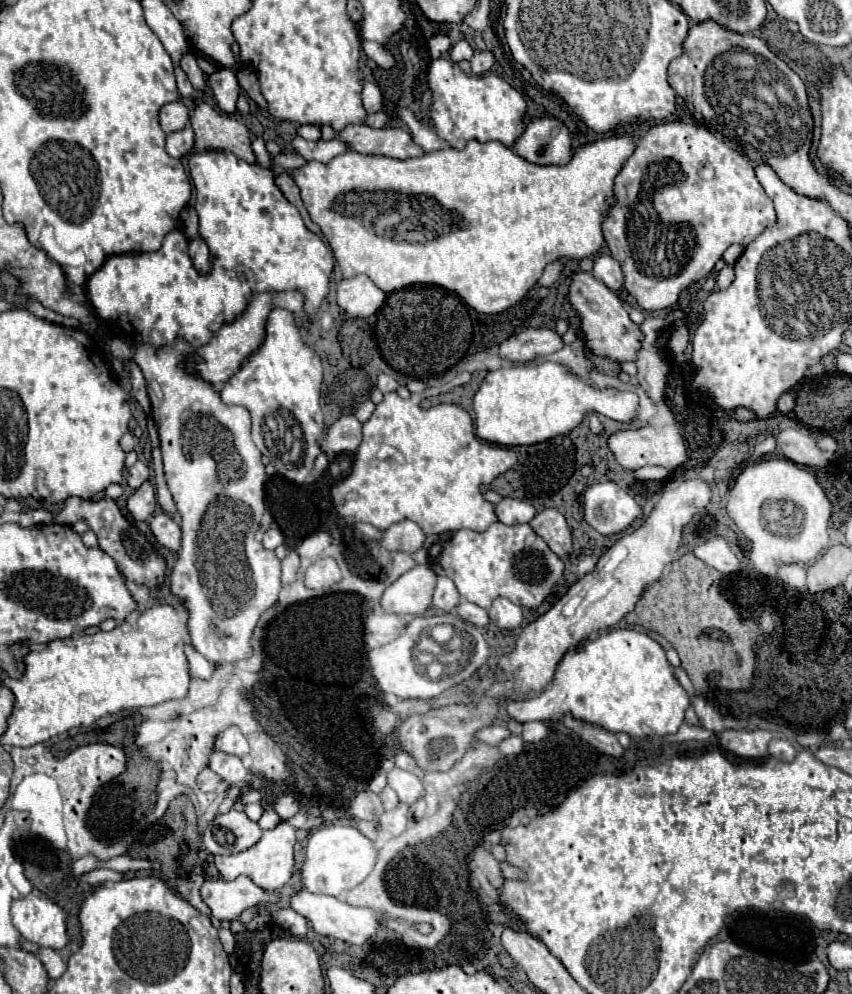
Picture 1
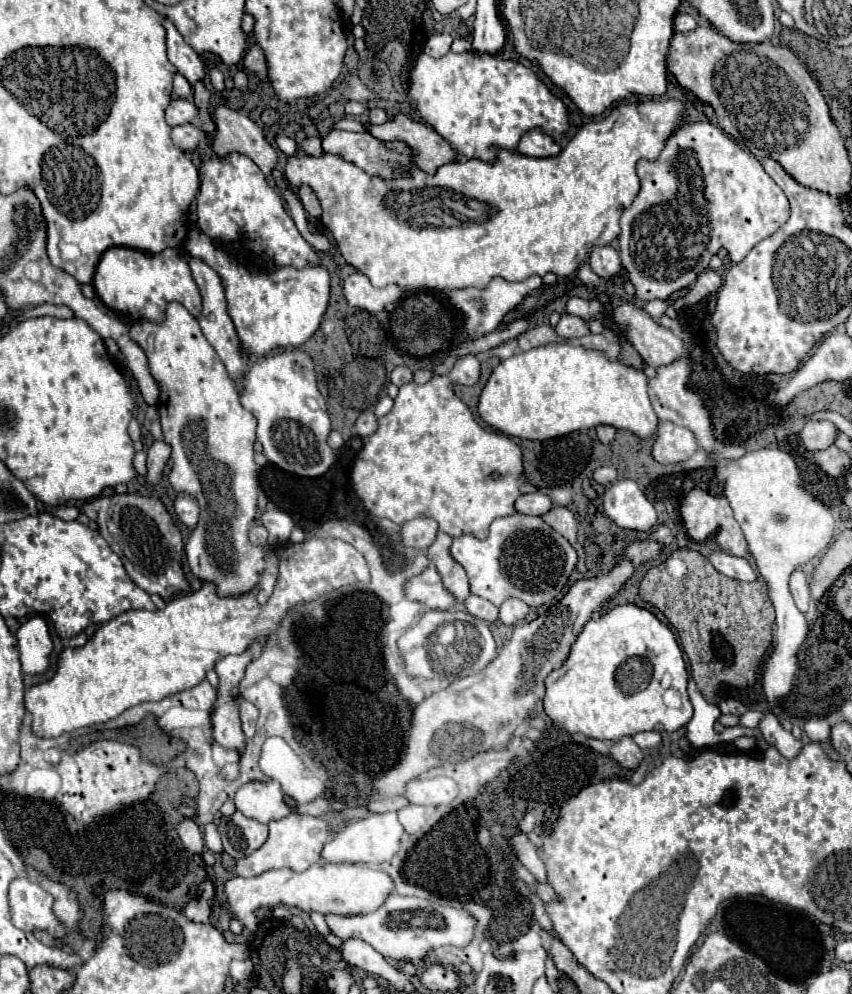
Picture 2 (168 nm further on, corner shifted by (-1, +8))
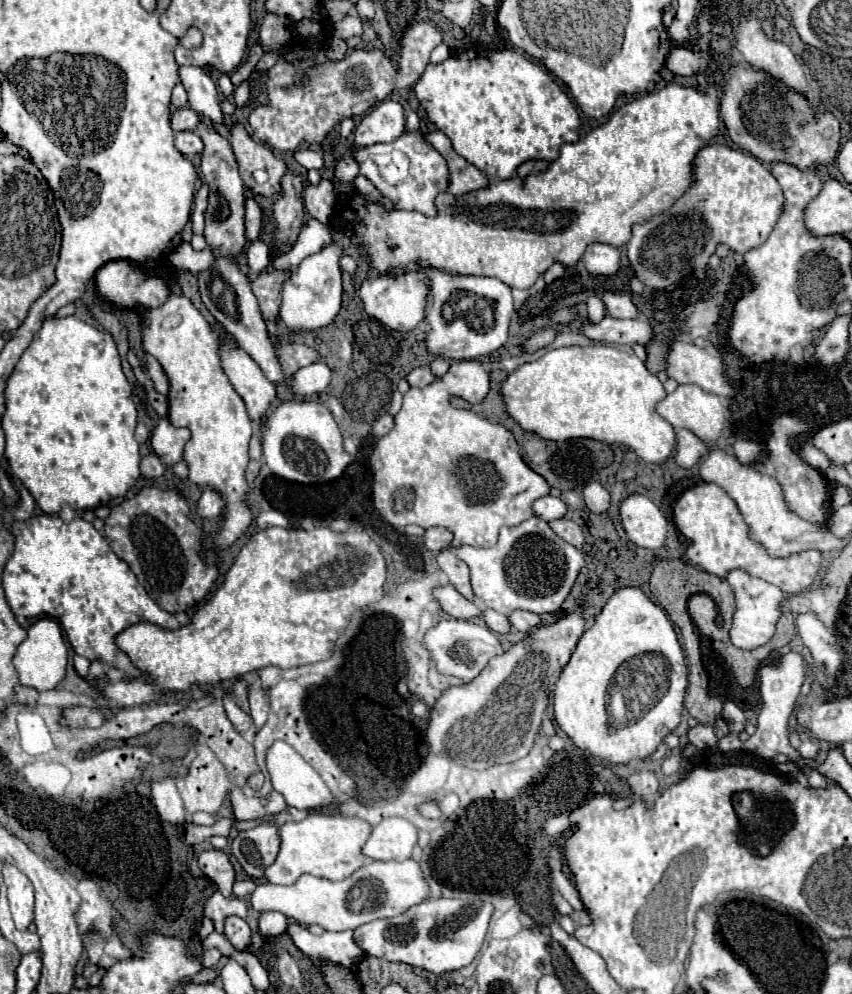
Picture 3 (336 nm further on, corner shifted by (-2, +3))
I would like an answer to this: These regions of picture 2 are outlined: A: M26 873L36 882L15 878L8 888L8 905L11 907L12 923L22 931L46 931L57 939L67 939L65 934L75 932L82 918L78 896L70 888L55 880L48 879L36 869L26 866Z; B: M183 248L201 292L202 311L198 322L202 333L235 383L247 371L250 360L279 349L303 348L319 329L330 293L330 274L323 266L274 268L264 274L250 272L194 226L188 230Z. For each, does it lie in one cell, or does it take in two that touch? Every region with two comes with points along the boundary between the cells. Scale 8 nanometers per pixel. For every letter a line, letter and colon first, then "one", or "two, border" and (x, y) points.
A: two, border (36, 883), (52, 896), (54, 899), (54, 914), (70, 931)
B: two, border (189, 257), (199, 256), (220, 278), (226, 311), (234, 325), (240, 350), (250, 359)

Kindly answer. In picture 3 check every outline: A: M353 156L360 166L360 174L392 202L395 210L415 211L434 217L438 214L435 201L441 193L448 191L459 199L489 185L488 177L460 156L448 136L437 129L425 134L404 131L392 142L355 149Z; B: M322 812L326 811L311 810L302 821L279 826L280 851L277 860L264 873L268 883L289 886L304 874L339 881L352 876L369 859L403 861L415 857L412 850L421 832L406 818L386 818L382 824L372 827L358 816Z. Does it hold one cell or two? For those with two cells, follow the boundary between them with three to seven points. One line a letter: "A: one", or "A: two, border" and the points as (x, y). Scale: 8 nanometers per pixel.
A: two, border (425, 134), (423, 137), (445, 160), (448, 170), (447, 190)
B: two, border (373, 827), (361, 848), (361, 851), (368, 859)

